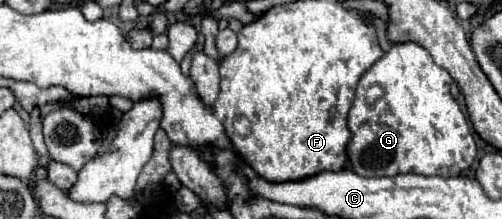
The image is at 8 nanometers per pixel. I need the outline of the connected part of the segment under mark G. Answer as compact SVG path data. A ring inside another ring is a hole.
M418 43L392 45L392 49L384 53L382 59L378 59L358 83L356 99L348 113L348 129L352 139L346 147L346 155L350 169L362 177L394 177L400 173L454 177L466 171L476 157L476 145L468 120L460 111L456 99L450 95L450 83L452 77L448 71L438 67L430 53ZM366 85L382 85L386 95L370 105L366 101Z

